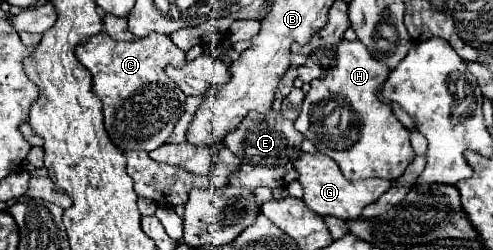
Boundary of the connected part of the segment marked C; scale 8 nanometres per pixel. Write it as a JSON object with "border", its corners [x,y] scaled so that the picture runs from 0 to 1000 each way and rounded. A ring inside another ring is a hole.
{"border":[[[207,124],[199,140],[178,148],[178,164],[162,172],[154,188],[154,228],[187,292],[191,372],[211,412],[215,524],[247,604],[268,604],[268,596],[308,604],[349,540],[353,500],[373,452],[373,396],[369,380],[361,388],[353,380],[353,364],[345,380],[341,364],[341,404],[337,404],[337,356],[320,372],[320,356],[308,340],[308,332],[353,332],[345,324],[345,308],[337,308],[333,268],[337,260],[369,268],[377,252],[373,204],[361,196],[341,140],[304,132],[300,148],[272,156],[272,164],[235,164]],[[308,412],[316,420],[308,428]]]}

